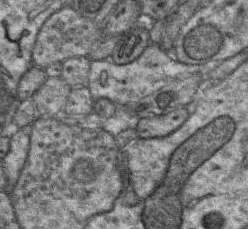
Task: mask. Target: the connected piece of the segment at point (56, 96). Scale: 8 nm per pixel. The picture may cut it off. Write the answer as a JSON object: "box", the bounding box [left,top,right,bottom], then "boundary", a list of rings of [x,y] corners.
{"box":[31,77,71,117],"boundary":[[[47,77],[43,85],[31,97],[37,116],[56,117],[64,113],[71,89],[62,77]]]}

